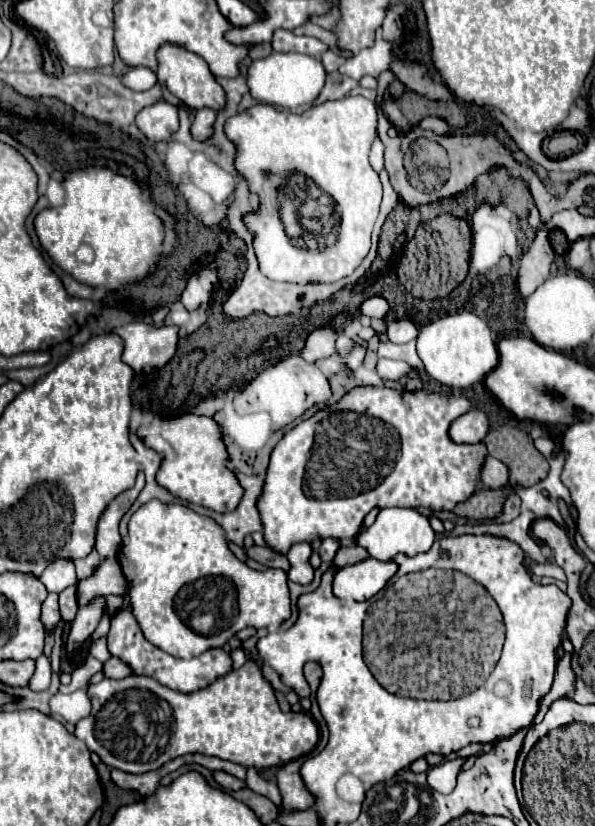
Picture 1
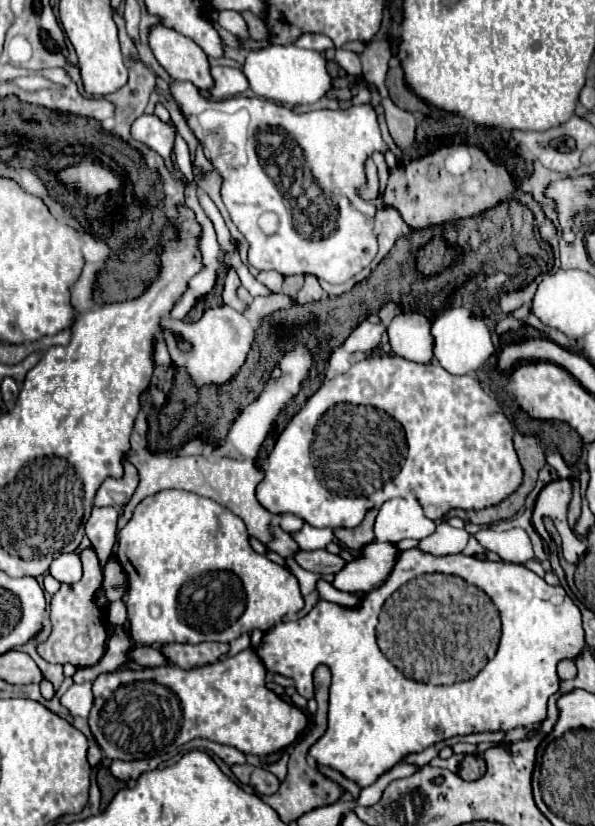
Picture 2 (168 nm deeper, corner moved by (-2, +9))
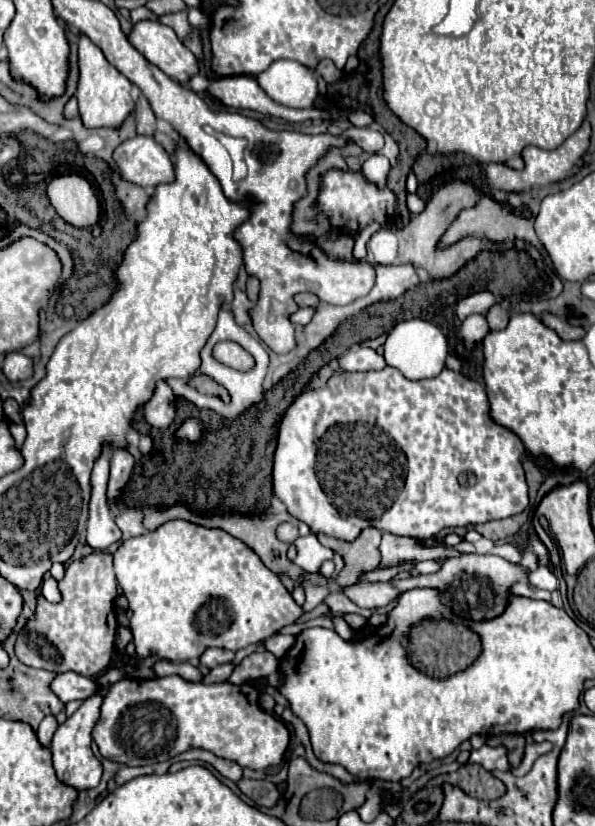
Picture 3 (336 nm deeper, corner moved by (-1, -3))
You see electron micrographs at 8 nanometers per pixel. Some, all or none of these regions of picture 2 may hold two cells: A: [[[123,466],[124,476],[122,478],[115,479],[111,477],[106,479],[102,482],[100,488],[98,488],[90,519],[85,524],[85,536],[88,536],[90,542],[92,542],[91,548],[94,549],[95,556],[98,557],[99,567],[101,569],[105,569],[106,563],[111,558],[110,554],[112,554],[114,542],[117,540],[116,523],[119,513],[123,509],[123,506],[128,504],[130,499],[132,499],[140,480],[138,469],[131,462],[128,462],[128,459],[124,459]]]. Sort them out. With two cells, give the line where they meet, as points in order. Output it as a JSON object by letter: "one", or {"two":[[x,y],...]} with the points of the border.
{"A":{"two":[[94,507],[110,506],[120,511]]}}

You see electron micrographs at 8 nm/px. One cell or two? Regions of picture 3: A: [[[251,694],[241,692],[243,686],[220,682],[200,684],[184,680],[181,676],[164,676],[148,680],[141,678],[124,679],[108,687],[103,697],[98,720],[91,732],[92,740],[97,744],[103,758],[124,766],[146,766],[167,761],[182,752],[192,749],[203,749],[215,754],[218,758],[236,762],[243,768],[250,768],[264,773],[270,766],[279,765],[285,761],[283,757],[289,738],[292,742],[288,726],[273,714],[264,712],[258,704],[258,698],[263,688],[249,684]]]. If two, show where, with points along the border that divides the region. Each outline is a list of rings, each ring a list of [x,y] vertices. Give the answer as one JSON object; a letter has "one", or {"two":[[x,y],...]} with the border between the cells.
{"A":"one"}

